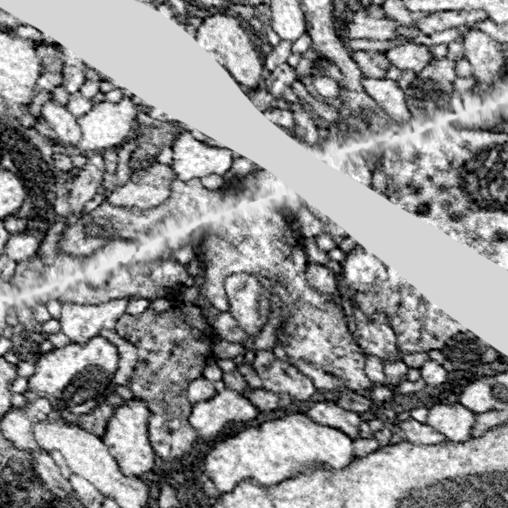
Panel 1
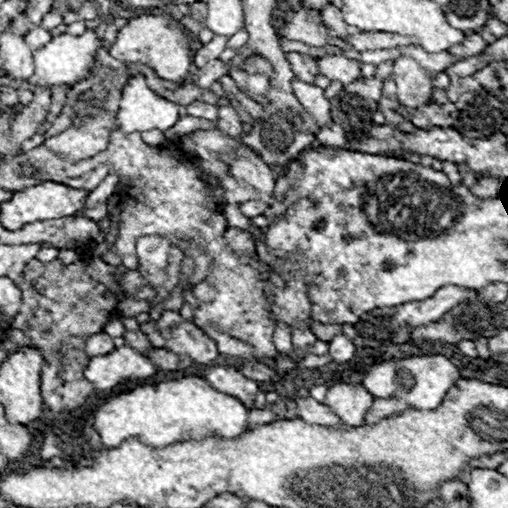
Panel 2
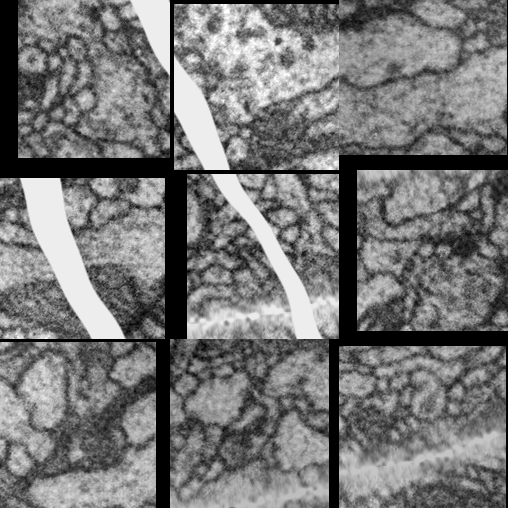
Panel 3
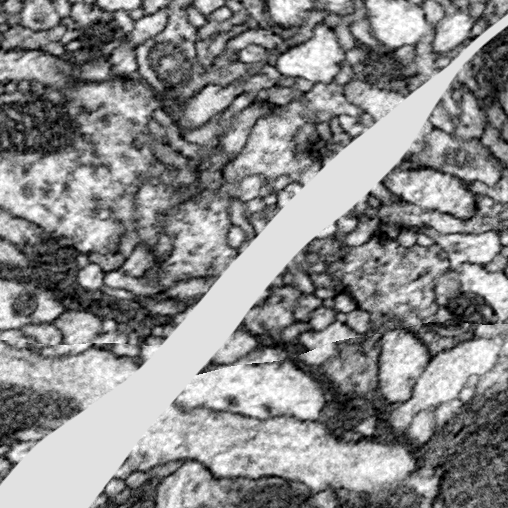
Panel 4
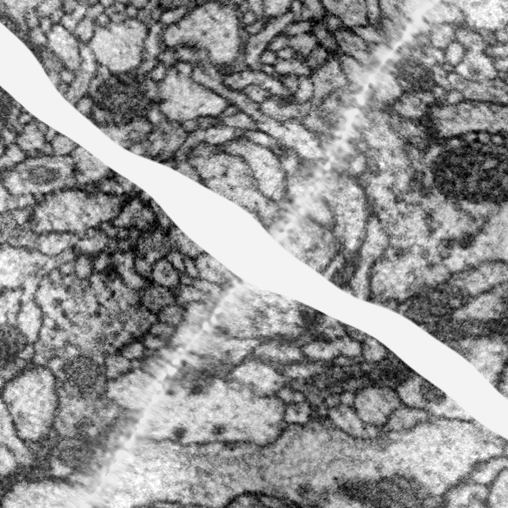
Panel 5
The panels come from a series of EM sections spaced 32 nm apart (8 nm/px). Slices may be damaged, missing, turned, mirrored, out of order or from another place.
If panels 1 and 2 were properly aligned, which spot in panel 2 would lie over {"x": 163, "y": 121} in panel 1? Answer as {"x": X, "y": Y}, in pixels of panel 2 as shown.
{"x": 121, "y": 61}

